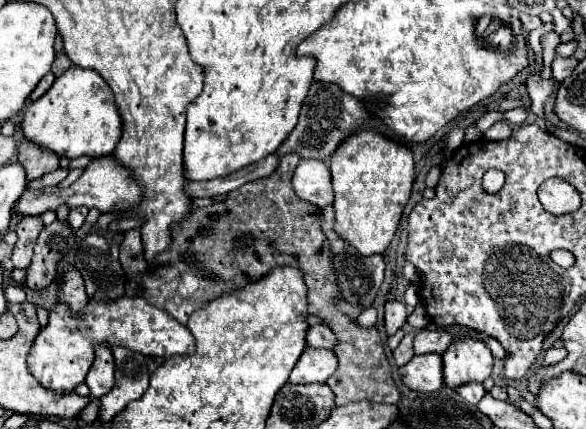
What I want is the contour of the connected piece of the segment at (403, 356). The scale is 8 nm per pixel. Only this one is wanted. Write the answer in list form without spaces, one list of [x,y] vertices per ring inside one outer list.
[[[406,335],[406,337],[400,341],[400,345],[394,349],[394,361],[396,361],[398,367],[406,365],[406,363],[414,357],[414,351],[412,351],[412,339],[414,339],[414,335]]]

